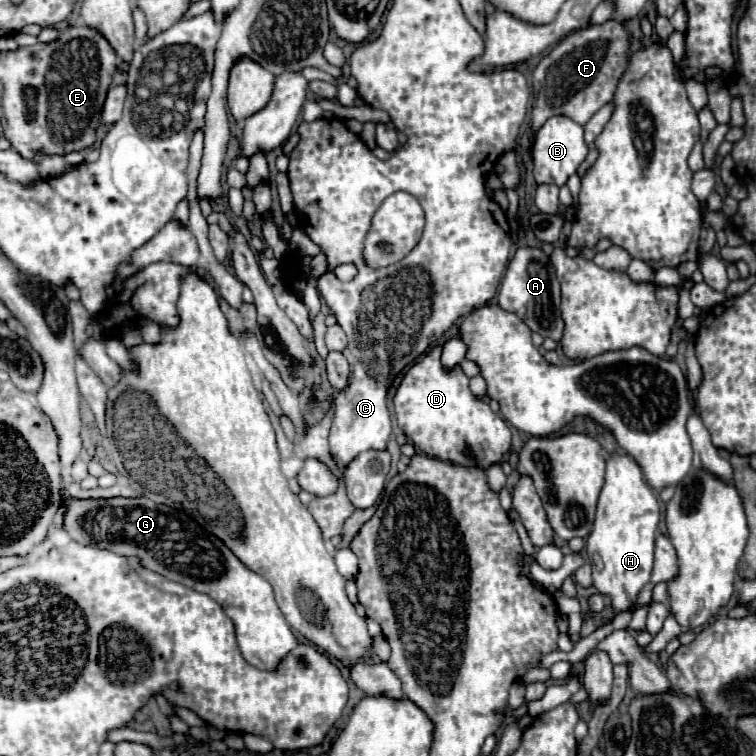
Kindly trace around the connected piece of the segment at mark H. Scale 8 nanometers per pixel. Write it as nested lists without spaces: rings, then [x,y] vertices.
[[[622,451],[614,453],[606,461],[606,483],[598,499],[592,533],[586,541],[594,587],[610,597],[614,613],[632,609],[636,605],[636,595],[652,575],[658,519],[658,499],[652,487],[644,481],[638,463]]]

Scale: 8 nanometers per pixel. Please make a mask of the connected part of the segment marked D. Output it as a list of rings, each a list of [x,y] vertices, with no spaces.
[[[434,347],[404,375],[394,395],[398,427],[430,457],[462,467],[488,469],[490,465],[500,463],[510,451],[510,429],[488,403],[474,401],[468,387],[468,377],[460,367],[456,367],[452,373],[442,371],[440,351],[442,347]]]

